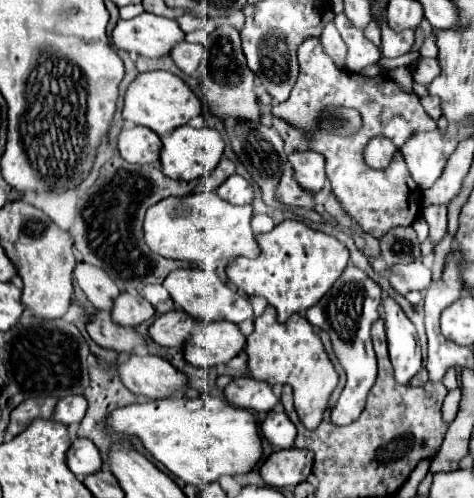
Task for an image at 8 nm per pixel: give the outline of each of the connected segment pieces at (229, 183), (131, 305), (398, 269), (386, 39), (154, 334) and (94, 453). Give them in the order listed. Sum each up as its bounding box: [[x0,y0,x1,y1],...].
[[217,174,253,204],[111,292,155,326],[387,262,431,294],[379,16,415,58],[149,310,199,346],[67,438,103,482]]

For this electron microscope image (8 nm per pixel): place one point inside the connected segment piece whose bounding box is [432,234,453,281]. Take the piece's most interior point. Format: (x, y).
(442, 250)

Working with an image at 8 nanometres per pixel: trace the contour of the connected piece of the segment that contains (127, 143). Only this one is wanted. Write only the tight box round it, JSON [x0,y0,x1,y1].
[119,126,161,164]

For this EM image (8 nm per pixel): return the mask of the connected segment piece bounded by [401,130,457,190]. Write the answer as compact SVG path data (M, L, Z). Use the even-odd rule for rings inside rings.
M439 130L429 134L415 134L409 142L405 142L401 152L405 154L407 168L419 188L427 190L437 182L455 146L455 142L445 142Z

